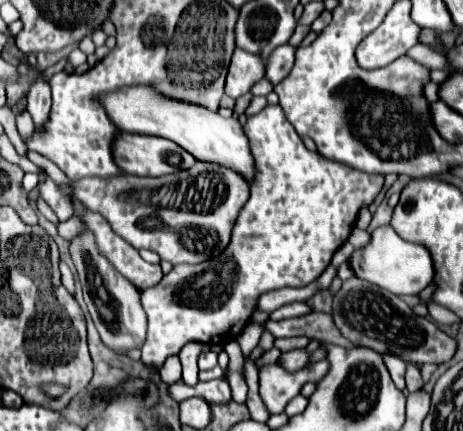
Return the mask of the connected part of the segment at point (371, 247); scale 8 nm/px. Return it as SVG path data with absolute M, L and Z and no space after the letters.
M380 226L372 232L372 240L366 248L356 250L350 258L350 266L358 278L368 280L372 284L380 284L380 288L404 296L404 294L420 294L434 280L434 262L424 244L402 240L392 226Z

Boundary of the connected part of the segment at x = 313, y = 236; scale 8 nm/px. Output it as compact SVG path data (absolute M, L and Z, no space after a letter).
M268 104L262 112L250 116L246 122L246 136L256 160L256 180L250 184L250 200L244 204L234 224L230 246L218 258L198 266L174 266L157 285L140 292L142 308L148 316L148 334L142 344L144 364L160 368L168 356L178 354L188 342L226 344L250 322L260 294L286 286L300 288L314 282L326 270L334 252L348 240L362 204L370 204L382 188L384 176L368 176L346 164L326 160L318 152L306 150L302 138L294 132L294 126L278 104Z

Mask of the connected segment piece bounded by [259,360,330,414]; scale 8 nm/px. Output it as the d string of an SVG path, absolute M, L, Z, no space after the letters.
M328 360L314 362L300 372L288 372L280 364L264 366L259 372L259 394L264 400L264 406L270 414L284 412L284 406L300 394L300 388L306 382L318 382L326 376L330 364Z

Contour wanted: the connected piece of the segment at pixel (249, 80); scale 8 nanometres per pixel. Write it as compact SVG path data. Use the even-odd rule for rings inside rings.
M236 48L226 76L226 94L230 98L240 98L262 76L264 76L264 60L256 54L244 52L242 48Z

